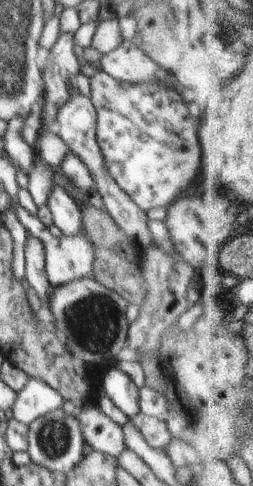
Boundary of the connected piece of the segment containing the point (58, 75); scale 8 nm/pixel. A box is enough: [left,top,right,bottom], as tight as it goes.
[42,31,82,126]

